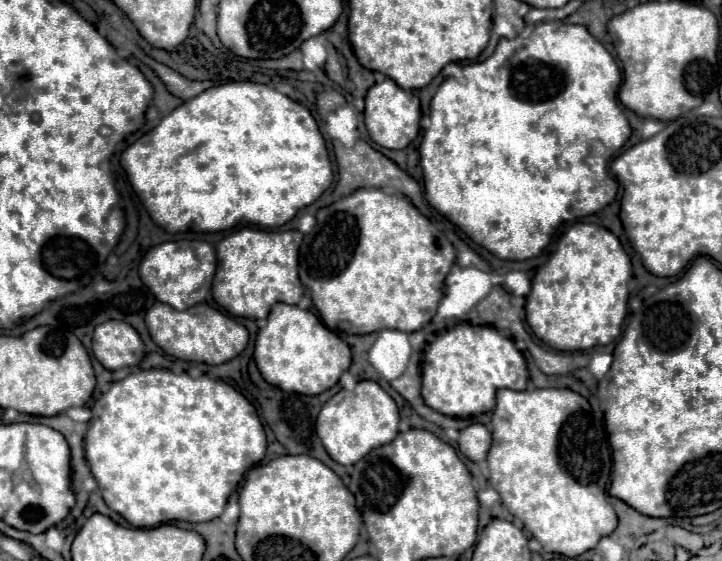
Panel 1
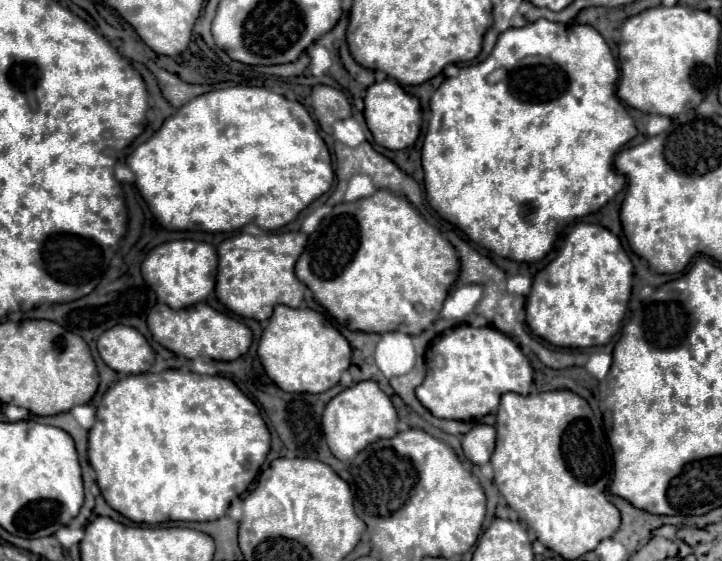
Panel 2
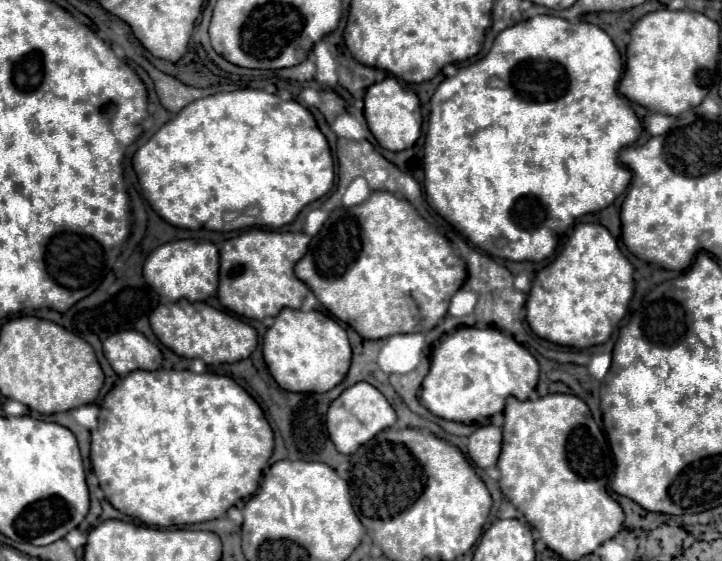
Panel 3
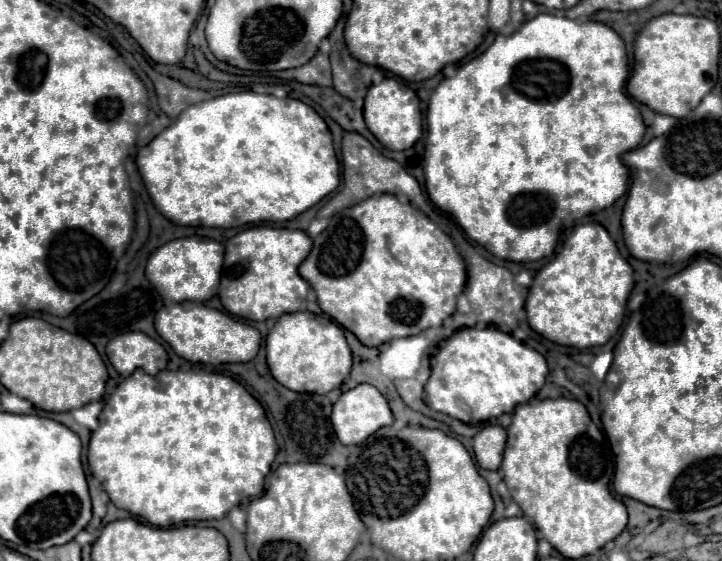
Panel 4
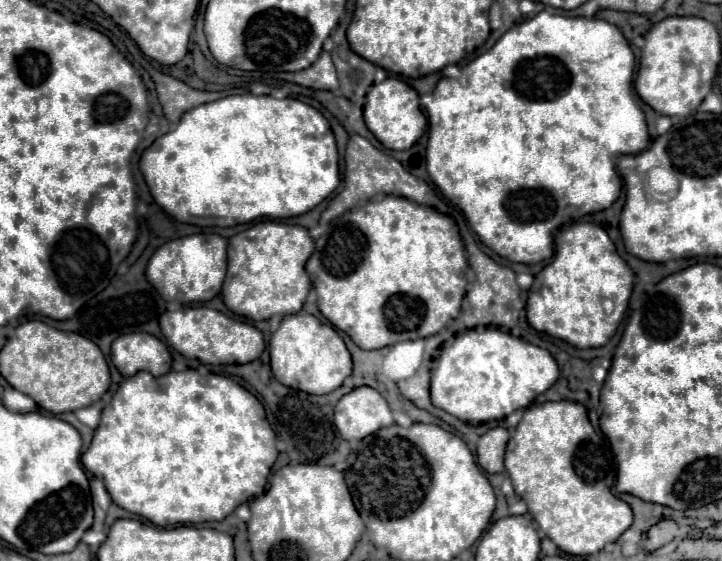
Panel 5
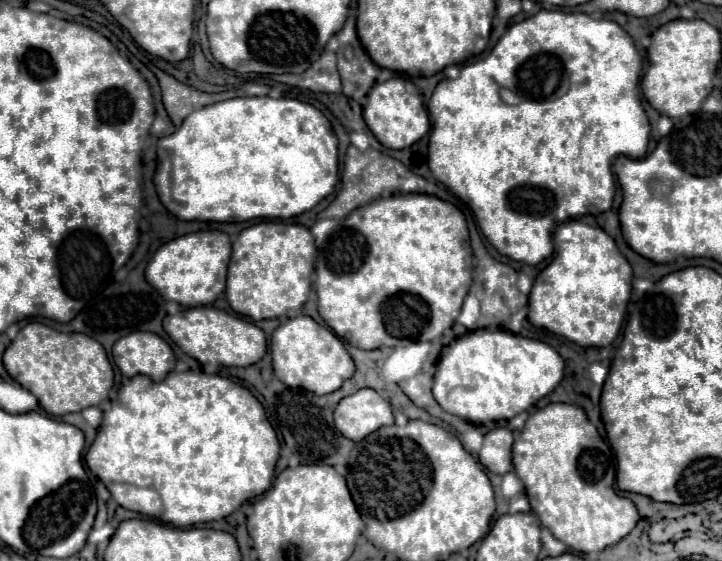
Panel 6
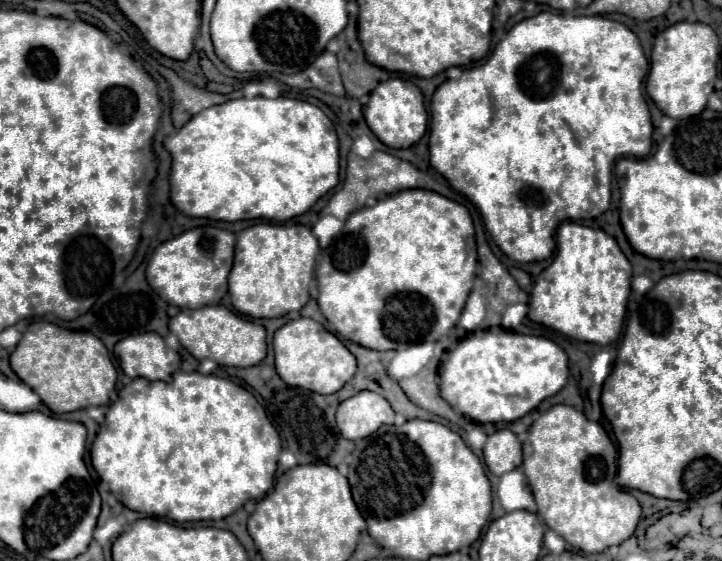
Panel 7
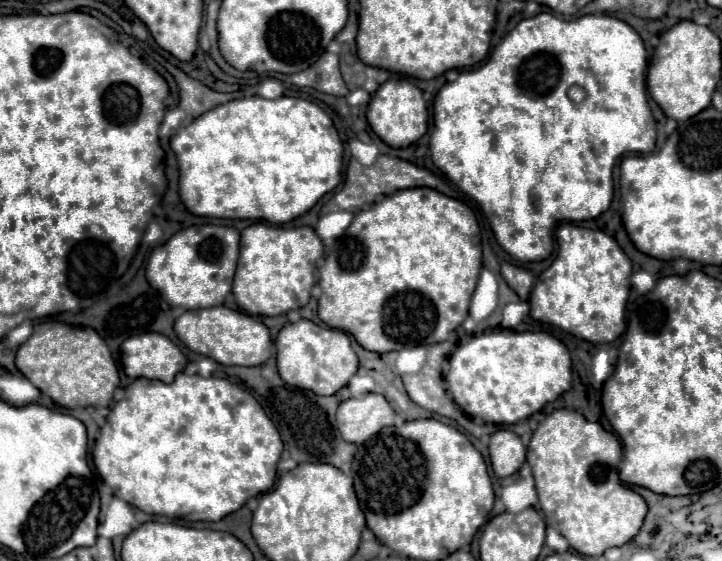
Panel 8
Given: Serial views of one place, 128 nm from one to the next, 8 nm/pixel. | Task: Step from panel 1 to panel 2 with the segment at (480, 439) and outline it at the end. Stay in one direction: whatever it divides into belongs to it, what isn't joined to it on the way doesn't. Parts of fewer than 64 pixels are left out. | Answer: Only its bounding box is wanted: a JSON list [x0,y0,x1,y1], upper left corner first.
[462,424,496,464]

